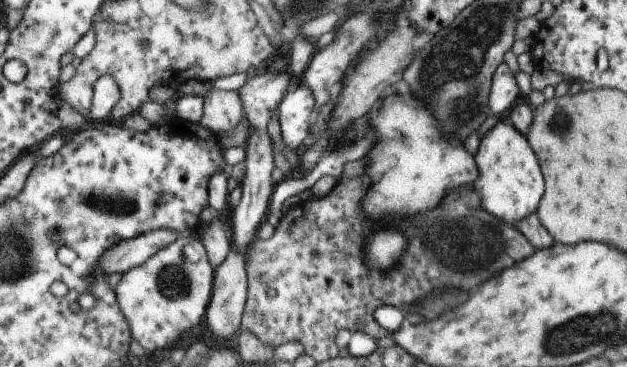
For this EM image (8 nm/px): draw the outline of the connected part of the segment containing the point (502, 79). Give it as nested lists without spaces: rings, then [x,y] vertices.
[[[508,62],[498,66],[493,77],[493,86],[490,96],[490,115],[501,118],[507,118],[511,109],[520,101],[520,87],[514,77],[514,72],[508,65]]]

